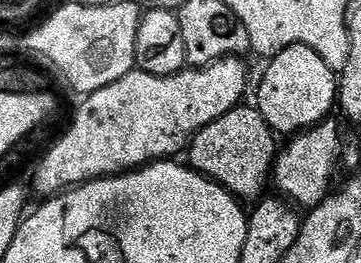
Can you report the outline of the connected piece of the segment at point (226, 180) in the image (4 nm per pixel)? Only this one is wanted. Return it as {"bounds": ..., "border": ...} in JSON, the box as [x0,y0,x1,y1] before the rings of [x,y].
{"bounds":[186,106,278,202],"border":[[[241,106],[222,114],[210,126],[196,133],[186,149],[187,163],[193,172],[220,184],[231,196],[241,202],[256,202],[265,195],[264,187],[270,184],[278,155],[277,133],[262,118],[255,106]]]}

